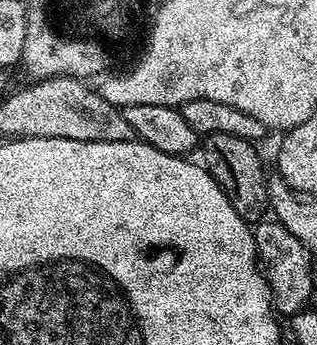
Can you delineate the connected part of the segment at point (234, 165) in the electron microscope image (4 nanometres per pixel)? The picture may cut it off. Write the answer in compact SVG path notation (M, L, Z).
M211 133L206 135L203 140L203 148L205 144L205 160L204 167L209 169L209 173L215 178L215 182L223 190L223 194L227 194L227 198L231 202L231 206L235 206L242 218L247 222L256 222L266 219L269 207L269 176L265 168L261 165L261 156L257 153L258 145L252 140L244 140L235 137L234 134L227 133Z

